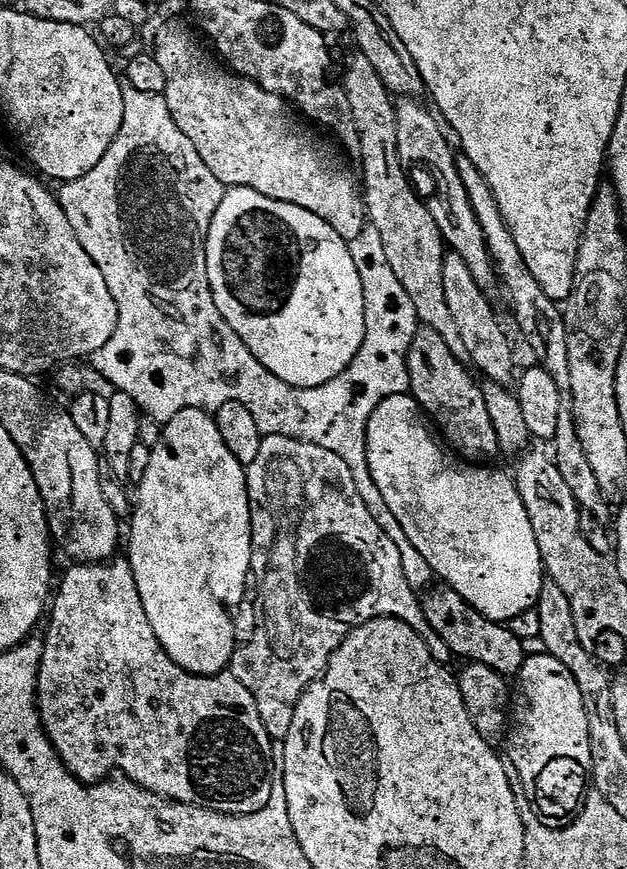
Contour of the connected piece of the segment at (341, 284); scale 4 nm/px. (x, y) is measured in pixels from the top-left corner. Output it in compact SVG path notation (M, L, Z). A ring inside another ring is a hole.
M229 187L222 206L218 206L218 214L214 214L214 222L210 226L208 249L210 267L216 271L214 286L220 291L219 298L224 304L224 310L228 312L227 319L236 323L236 328L241 328L248 335L248 340L252 340L256 352L260 352L260 356L264 356L264 360L268 360L268 364L272 364L272 368L276 368L276 372L284 376L286 382L292 380L300 388L311 390L338 378L354 362L355 356L362 350L364 335L368 333L368 304L364 301L364 283L352 257L349 241L340 237L336 228L302 206L266 198L266 194L258 194L258 190L253 188Z

